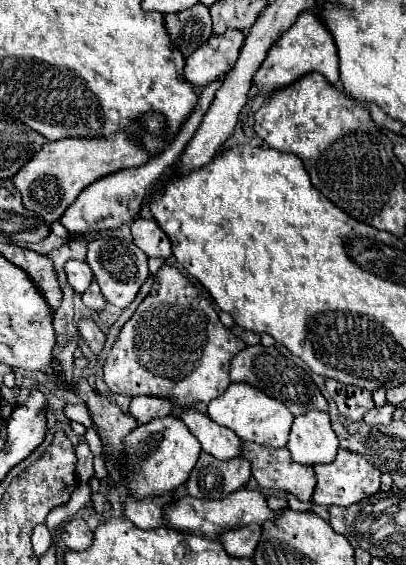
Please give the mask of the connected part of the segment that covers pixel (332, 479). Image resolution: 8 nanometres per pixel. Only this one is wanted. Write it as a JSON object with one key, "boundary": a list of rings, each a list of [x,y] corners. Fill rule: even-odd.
{"boundary":[[[340,448],[334,462],[316,464],[314,470],[316,470],[318,484],[316,484],[312,500],[316,504],[322,504],[322,506],[332,506],[332,504],[350,506],[350,504],[360,502],[362,498],[368,498],[368,496],[372,496],[372,494],[376,494],[380,490],[382,472],[378,468],[374,468],[364,456],[360,456],[356,452],[350,452],[350,450],[342,450]]]}

